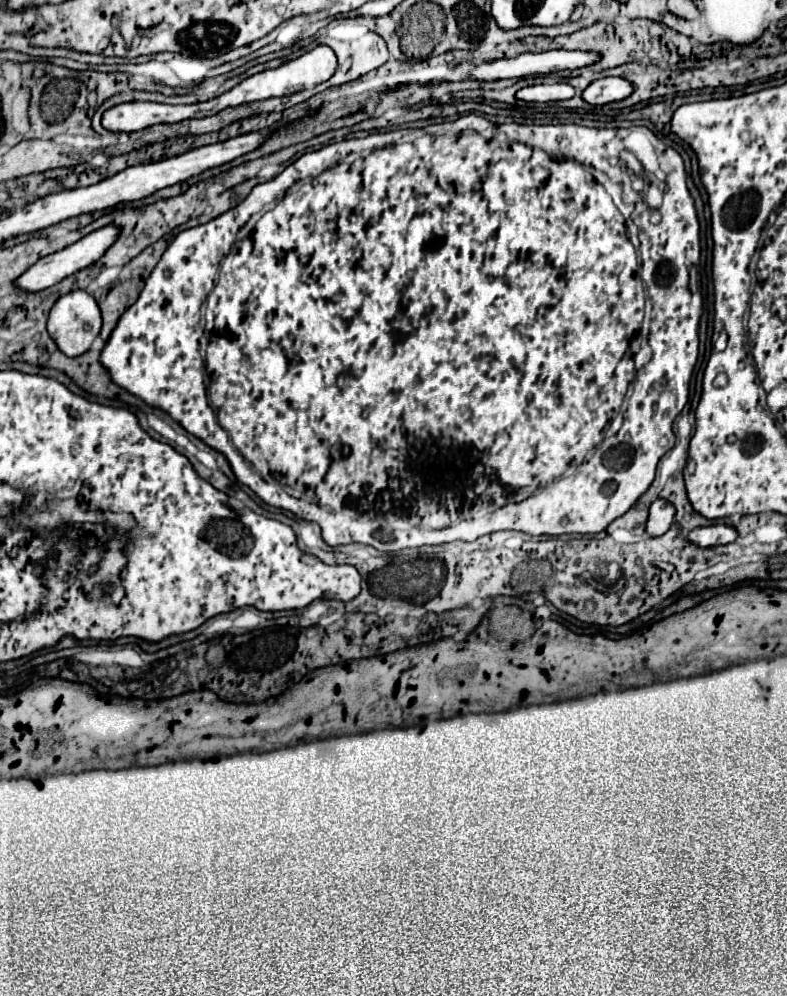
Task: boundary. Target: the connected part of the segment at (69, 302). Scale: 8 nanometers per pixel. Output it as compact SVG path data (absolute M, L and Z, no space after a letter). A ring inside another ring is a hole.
M79 289L79 291L71 291L71 293L59 297L49 313L47 331L53 337L53 341L57 343L57 347L67 357L77 357L77 355L89 351L93 339L101 331L101 313L99 313L99 307L97 307L97 301L93 299L93 295Z

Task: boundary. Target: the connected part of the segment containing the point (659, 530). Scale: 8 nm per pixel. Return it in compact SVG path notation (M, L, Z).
M655 499L651 503L651 511L649 511L649 521L647 521L647 535L651 537L659 537L663 535L675 517L675 509L669 501L665 499Z

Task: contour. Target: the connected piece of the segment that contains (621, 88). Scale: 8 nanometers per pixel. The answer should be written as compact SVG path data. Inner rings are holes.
M605 77L593 81L587 89L583 89L581 97L591 105L605 105L611 101L621 101L633 93L633 87L629 81L621 77Z

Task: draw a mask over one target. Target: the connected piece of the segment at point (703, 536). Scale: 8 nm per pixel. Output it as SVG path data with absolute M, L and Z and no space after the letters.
M717 523L709 527L697 527L689 533L689 541L699 547L715 547L715 545L727 545L737 539L735 527Z

